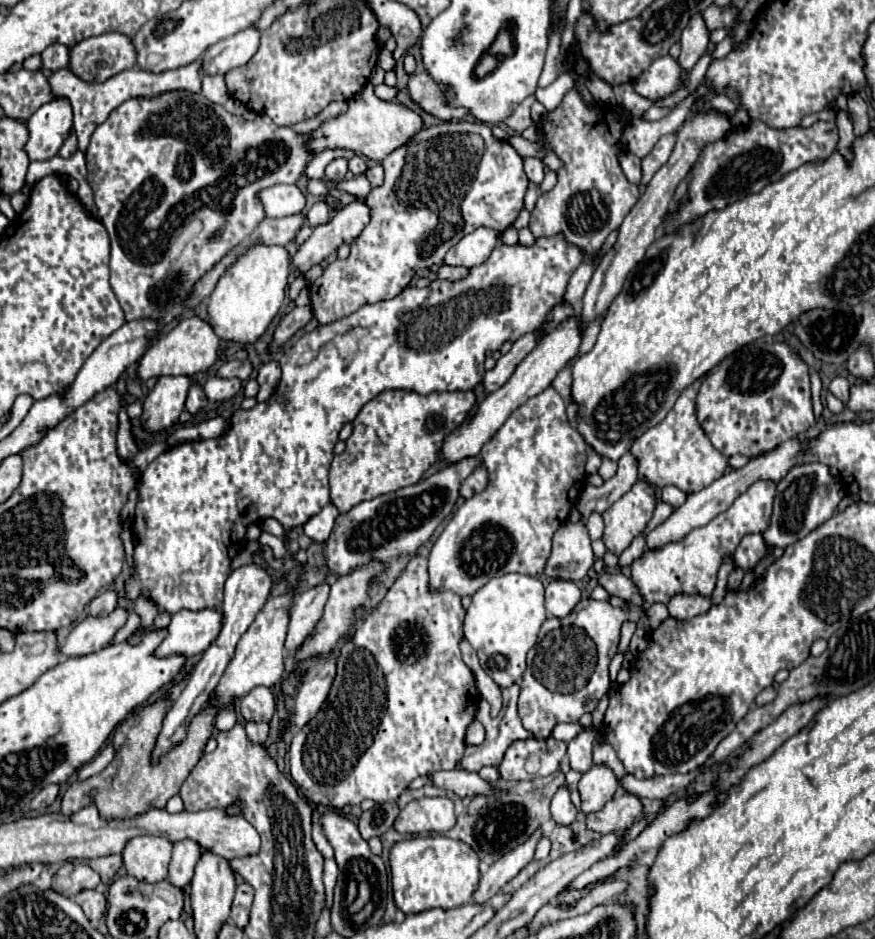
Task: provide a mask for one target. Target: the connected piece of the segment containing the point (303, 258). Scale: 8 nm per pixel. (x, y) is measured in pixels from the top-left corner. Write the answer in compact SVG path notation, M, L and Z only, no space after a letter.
M354 200L350 206L338 208L336 216L332 216L328 224L314 228L312 236L302 246L298 246L296 254L292 256L292 264L298 272L306 274L314 264L320 264L326 256L338 250L342 242L352 244L368 220L370 210L366 202Z

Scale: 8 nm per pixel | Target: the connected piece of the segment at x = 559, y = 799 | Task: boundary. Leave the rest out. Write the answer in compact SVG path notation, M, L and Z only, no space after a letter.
M562 786L562 788L554 794L550 810L552 810L552 820L554 820L556 824L562 824L562 826L564 826L564 824L570 824L570 822L576 820L578 810L576 810L576 806L572 804L572 800L570 800L570 790L568 790L566 786Z

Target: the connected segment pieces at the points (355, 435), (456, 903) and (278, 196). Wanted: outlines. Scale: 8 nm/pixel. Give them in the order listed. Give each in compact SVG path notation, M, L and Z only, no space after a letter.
M388 390L370 400L352 422L354 432L346 440L346 450L332 460L330 500L338 512L346 514L364 500L420 482L438 462L444 436L466 420L474 402L472 392L432 392L422 396L404 390Z
M414 836L396 842L390 850L390 876L394 902L404 914L418 914L430 908L452 910L468 904L478 886L478 856L460 842L446 836Z
M276 184L260 190L260 202L270 218L300 214L306 204L304 194L294 184Z

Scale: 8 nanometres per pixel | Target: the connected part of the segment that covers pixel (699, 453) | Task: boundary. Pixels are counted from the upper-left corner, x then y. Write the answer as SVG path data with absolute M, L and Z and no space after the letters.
M696 380L690 384L680 398L676 400L674 408L668 412L668 416L646 430L640 438L634 440L630 452L638 458L638 470L640 474L654 486L664 488L664 486L676 486L682 492L696 492L702 490L704 486L712 484L716 478L720 478L728 466L728 458L722 456L706 438L702 432L698 420L696 420L696 408L694 408L694 398L698 394L702 380Z

